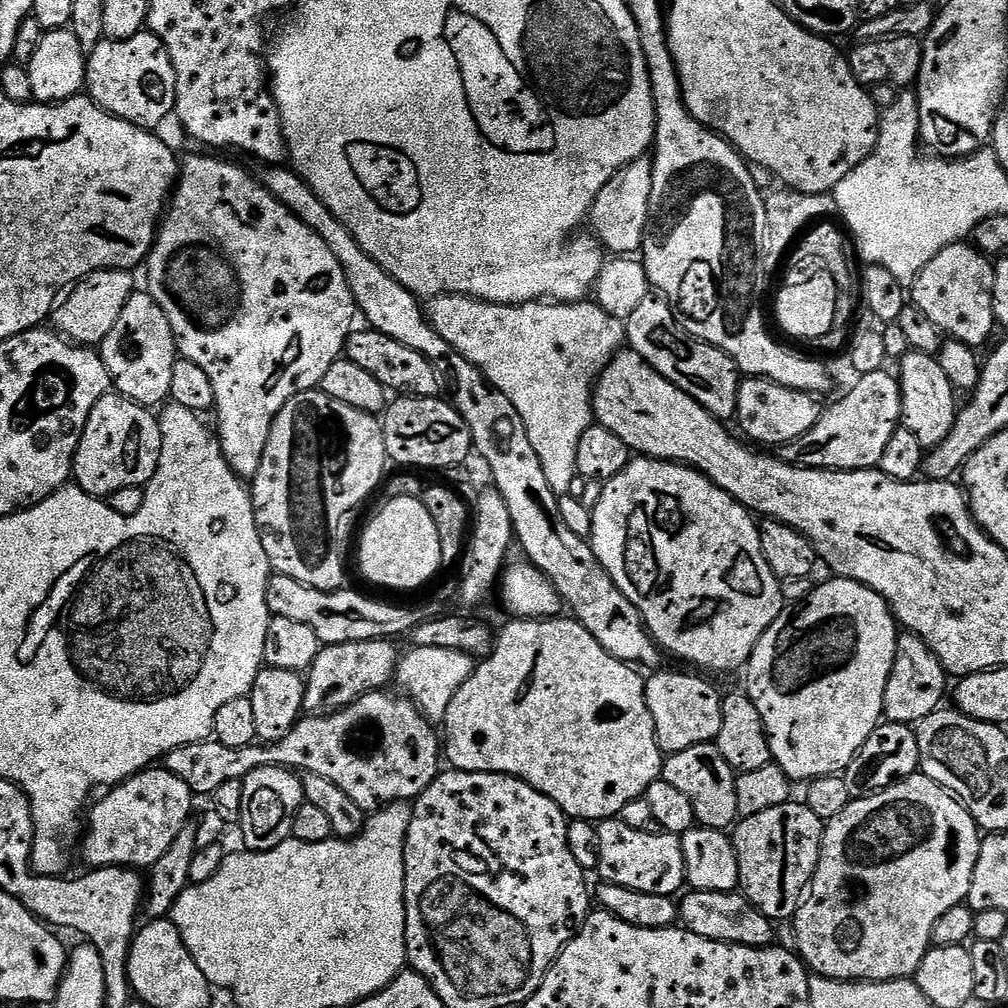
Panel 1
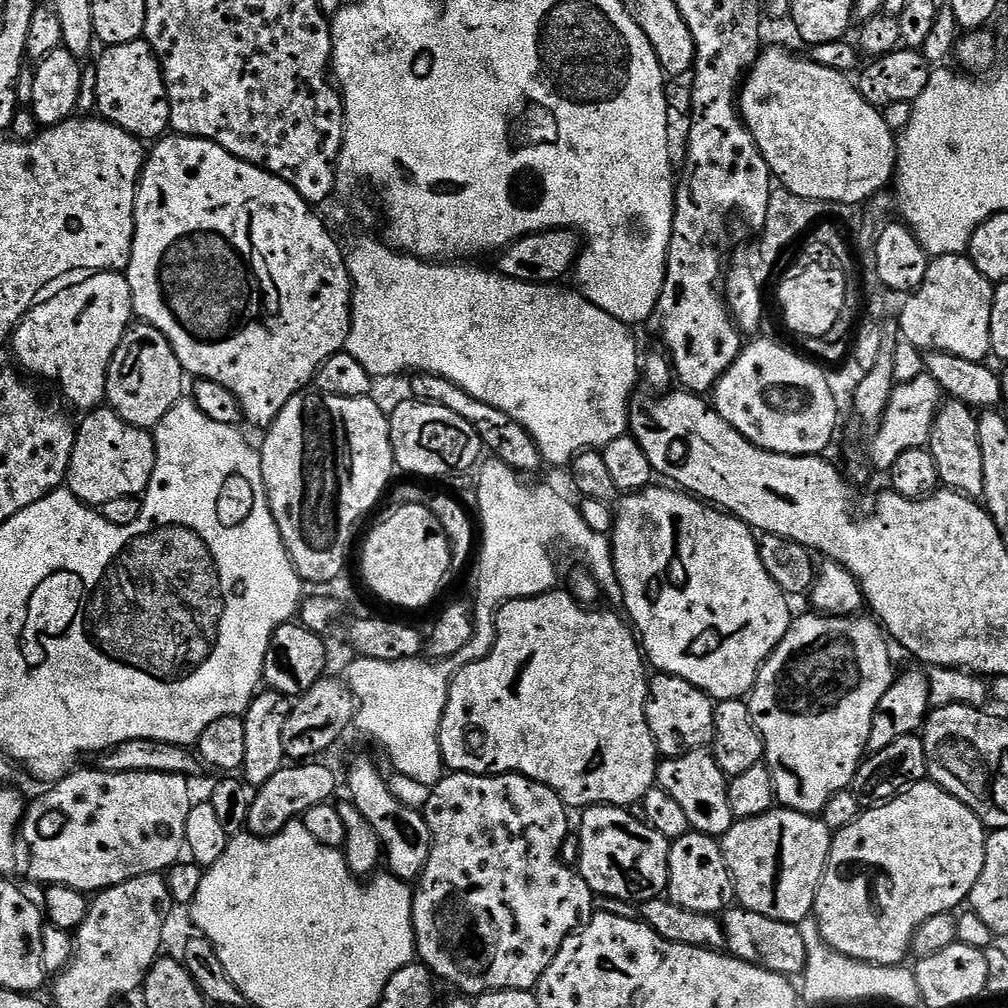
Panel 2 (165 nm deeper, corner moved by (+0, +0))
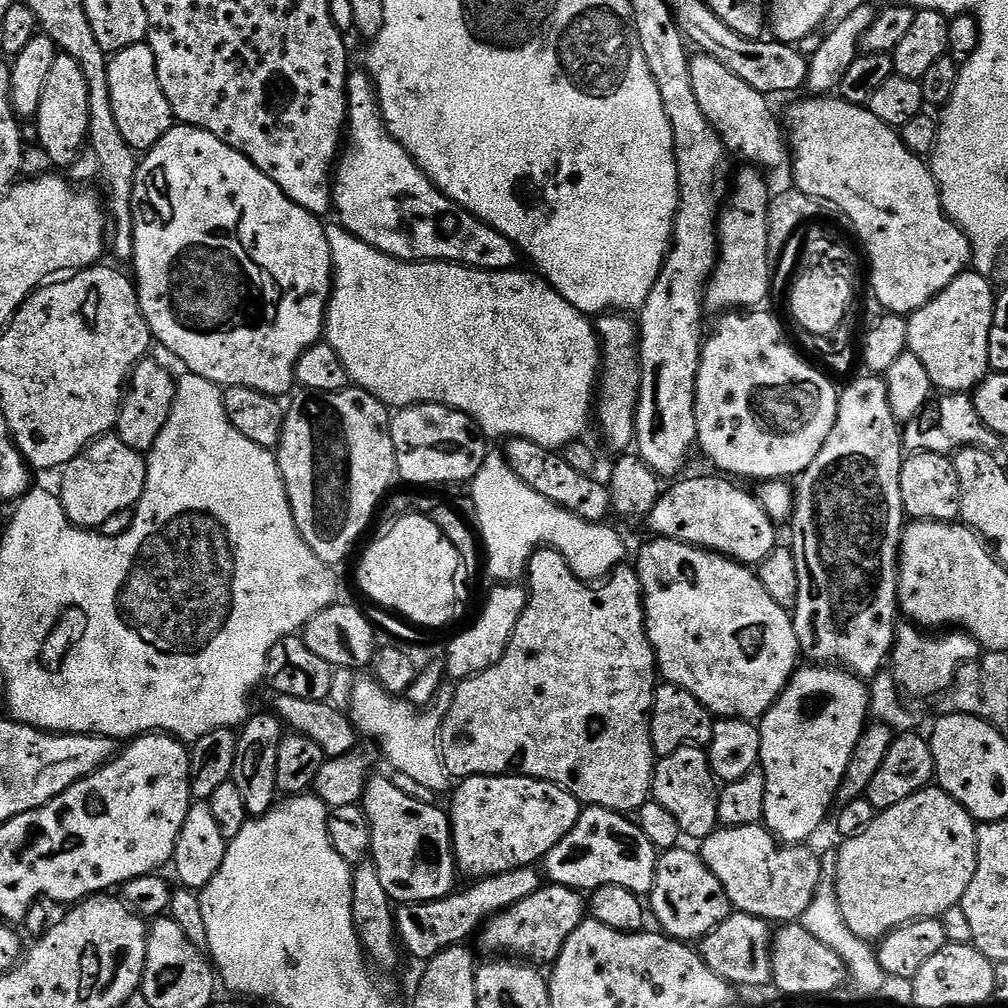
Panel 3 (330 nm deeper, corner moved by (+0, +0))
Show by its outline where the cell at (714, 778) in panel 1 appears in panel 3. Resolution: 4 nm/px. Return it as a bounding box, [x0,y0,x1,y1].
[652,746,720,842]

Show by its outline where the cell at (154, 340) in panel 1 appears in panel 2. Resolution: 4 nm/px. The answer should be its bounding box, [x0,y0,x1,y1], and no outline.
[107,324,186,430]

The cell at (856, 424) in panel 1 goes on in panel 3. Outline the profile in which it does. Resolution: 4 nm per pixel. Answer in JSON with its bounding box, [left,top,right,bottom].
[902,392,1002,456]

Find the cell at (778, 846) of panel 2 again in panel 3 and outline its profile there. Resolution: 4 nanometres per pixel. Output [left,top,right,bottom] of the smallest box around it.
[699,823,822,922]

